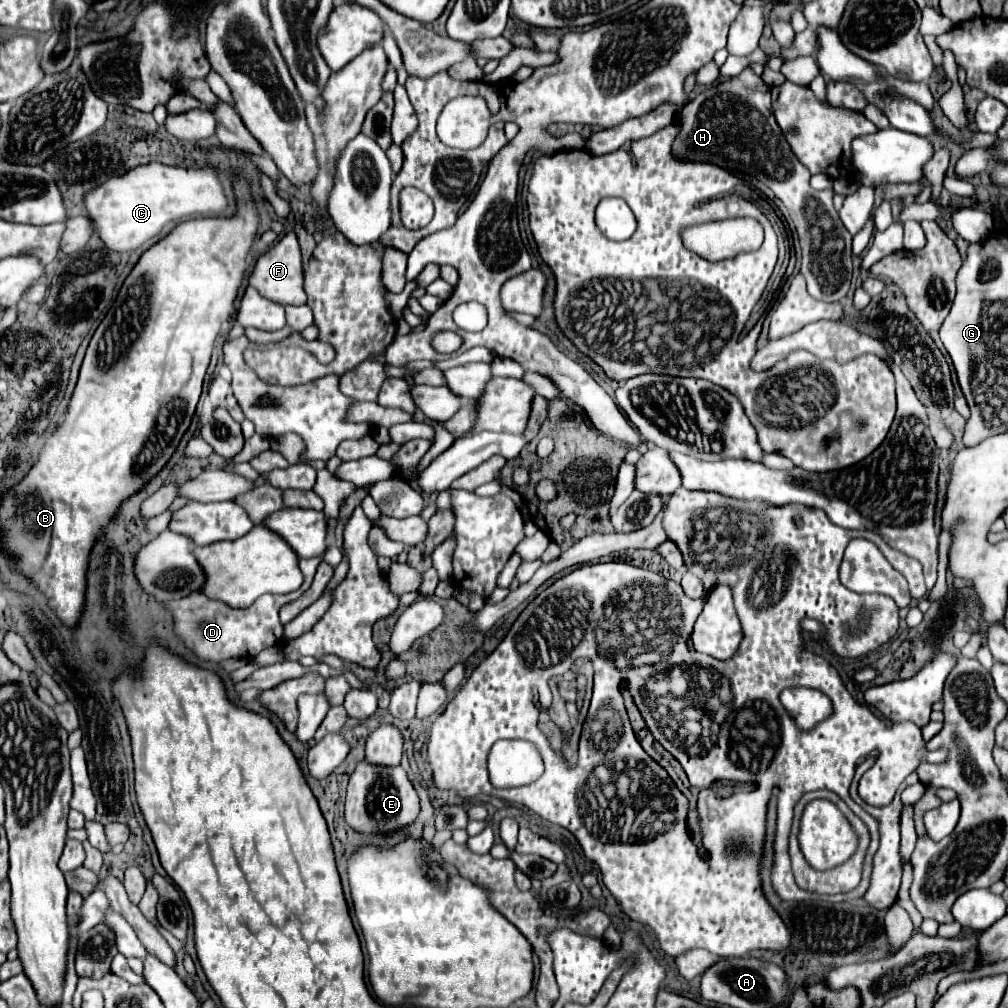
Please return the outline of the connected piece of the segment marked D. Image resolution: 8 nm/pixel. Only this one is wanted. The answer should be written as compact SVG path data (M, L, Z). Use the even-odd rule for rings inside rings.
M299 559L299 567L305 575L303 585L287 595L263 595L247 609L231 609L223 601L215 601L205 597L203 593L193 593L185 599L177 599L173 603L165 603L167 609L171 609L175 619L175 633L183 639L183 643L195 651L199 659L205 661L225 661L231 657L257 657L263 649L269 649L273 645L273 637L277 643L287 643L283 633L283 623L279 621L279 609L285 603L295 601L303 591L309 589L315 569L321 559Z

